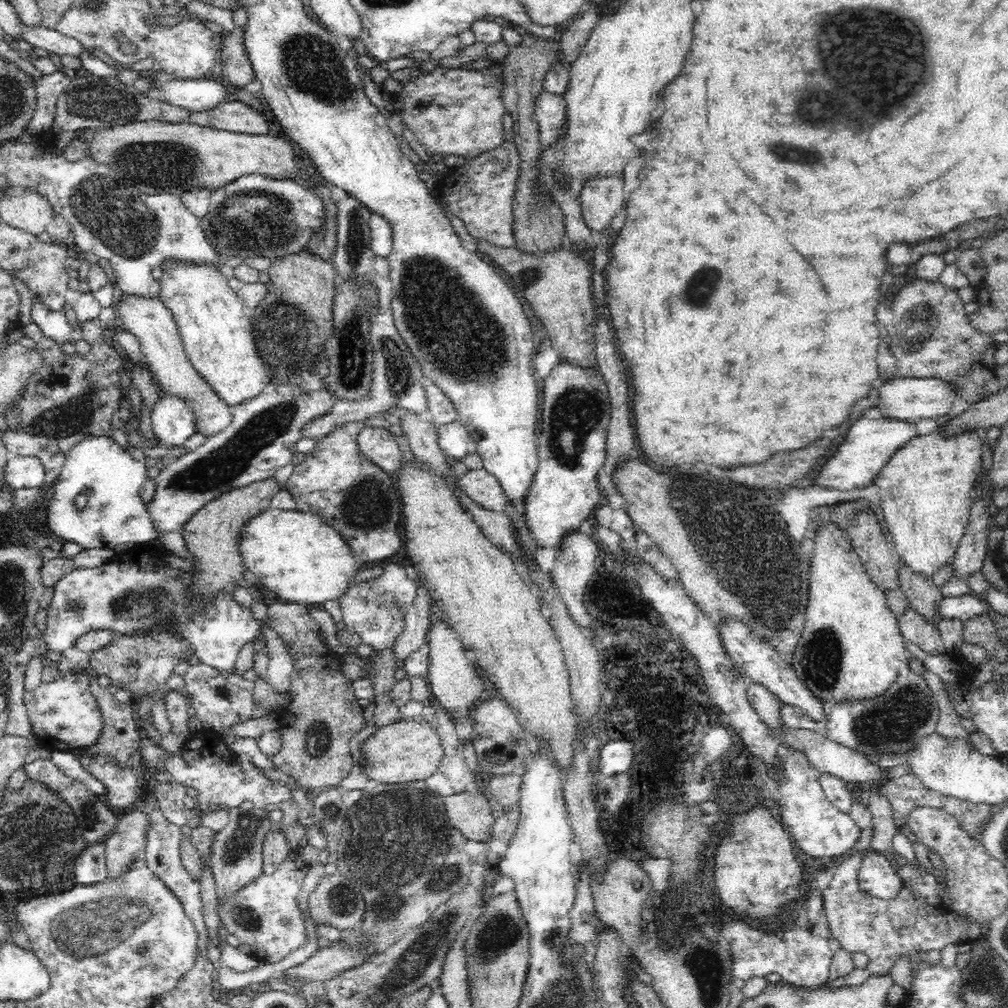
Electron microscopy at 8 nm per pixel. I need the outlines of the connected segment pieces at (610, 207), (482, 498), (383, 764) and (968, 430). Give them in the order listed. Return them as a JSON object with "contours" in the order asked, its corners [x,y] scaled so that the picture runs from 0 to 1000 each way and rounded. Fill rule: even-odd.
{"contours":[[[[618,170],[585,174],[574,185],[577,213],[591,234],[597,232],[606,214],[617,202],[619,185]]],[[[465,466],[455,475],[457,484],[479,504],[499,507],[504,499],[502,488],[496,477],[484,466]]],[[[395,715],[377,722],[357,738],[357,759],[363,770],[377,778],[401,778],[422,775],[435,764],[440,750],[439,742],[429,717],[417,715]]],[[[938,412],[929,416],[931,424],[921,431],[909,430],[891,446],[884,450],[883,456],[872,466],[868,474],[871,491],[881,527],[886,532],[883,538],[887,550],[897,556],[909,568],[925,572],[938,560],[944,558],[950,545],[952,535],[958,528],[964,504],[965,486],[968,474],[974,464],[974,435],[966,424],[958,424],[944,431],[938,431],[937,425],[945,416]]]]}

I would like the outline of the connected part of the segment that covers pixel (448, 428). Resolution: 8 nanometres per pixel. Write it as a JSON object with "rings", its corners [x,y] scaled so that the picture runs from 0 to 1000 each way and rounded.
{"rings":[[[450,413],[440,418],[440,423],[435,425],[435,431],[435,440],[447,456],[472,449],[472,438],[455,415]]]}

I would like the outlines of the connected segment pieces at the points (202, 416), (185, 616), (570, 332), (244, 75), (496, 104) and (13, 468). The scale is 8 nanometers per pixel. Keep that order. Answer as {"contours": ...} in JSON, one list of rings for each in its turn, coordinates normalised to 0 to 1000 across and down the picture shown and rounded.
{"contours":[[[[121,292],[119,300],[113,302],[113,306],[117,313],[118,323],[123,328],[133,331],[139,338],[143,358],[155,370],[157,382],[160,383],[161,387],[186,395],[191,400],[192,408],[195,411],[196,429],[207,434],[222,427],[228,421],[230,405],[210,389],[210,386],[188,359],[177,329],[175,314],[160,294],[150,293],[148,296],[144,293]]],[[[138,539],[135,542],[132,542],[131,548],[126,547],[125,549],[115,550],[109,558],[102,559],[101,562],[95,563],[78,563],[76,565],[65,569],[63,573],[61,573],[58,576],[58,579],[54,581],[54,588],[51,594],[51,598],[47,603],[47,618],[44,625],[44,637],[46,637],[46,645],[64,648],[64,646],[73,639],[74,635],[77,635],[81,629],[85,627],[95,626],[95,625],[109,625],[118,631],[138,631],[138,630],[147,630],[152,629],[155,625],[167,625],[173,630],[177,636],[182,637],[182,639],[187,640],[187,643],[189,647],[189,653],[196,657],[201,657],[202,659],[211,661],[220,667],[227,667],[228,669],[234,669],[234,652],[238,643],[244,641],[246,637],[253,638],[255,635],[259,634],[260,624],[263,622],[263,618],[254,615],[252,613],[252,607],[248,604],[248,601],[239,601],[234,596],[234,593],[220,584],[209,592],[192,592],[190,587],[190,581],[192,580],[192,568],[188,568],[189,564],[181,564],[180,563],[169,562],[164,559],[165,552],[169,552],[169,548],[165,544],[151,544],[147,539]]],[[[474,237],[468,247],[489,260],[499,272],[505,272],[510,284],[518,288],[536,321],[544,328],[543,334],[555,353],[555,359],[593,369],[589,350],[593,303],[588,294],[589,260],[584,244],[558,240],[541,249],[524,251],[514,247],[514,243],[500,246]]],[[[234,27],[231,31],[222,33],[218,55],[220,73],[224,73],[223,83],[240,88],[253,79],[241,46],[240,28]]],[[[496,64],[479,69],[433,65],[431,70],[419,71],[399,85],[397,91],[401,102],[395,110],[396,117],[407,126],[413,139],[427,154],[470,157],[501,140],[497,120],[503,111],[499,87]]],[[[10,453],[4,461],[4,482],[12,488],[23,484],[36,484],[44,478],[44,467],[38,453]]]]}

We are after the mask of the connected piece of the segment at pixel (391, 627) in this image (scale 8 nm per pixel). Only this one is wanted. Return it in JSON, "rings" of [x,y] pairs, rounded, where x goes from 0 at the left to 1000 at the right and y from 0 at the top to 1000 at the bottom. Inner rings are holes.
{"rings":[[[387,560],[379,564],[378,571],[370,575],[349,579],[335,594],[341,623],[357,628],[357,635],[367,639],[370,646],[390,643],[399,627],[401,612],[414,588],[415,577],[408,575],[401,560]]]}

